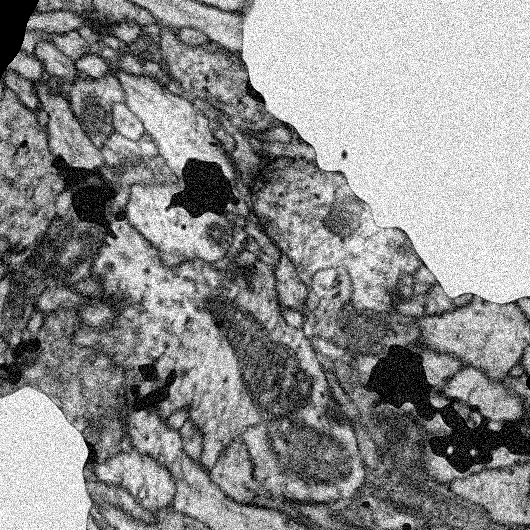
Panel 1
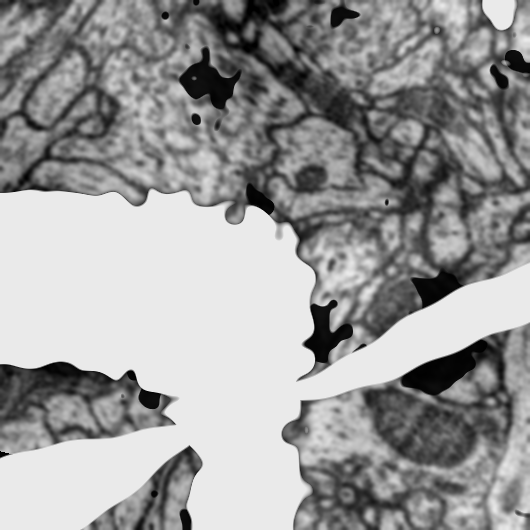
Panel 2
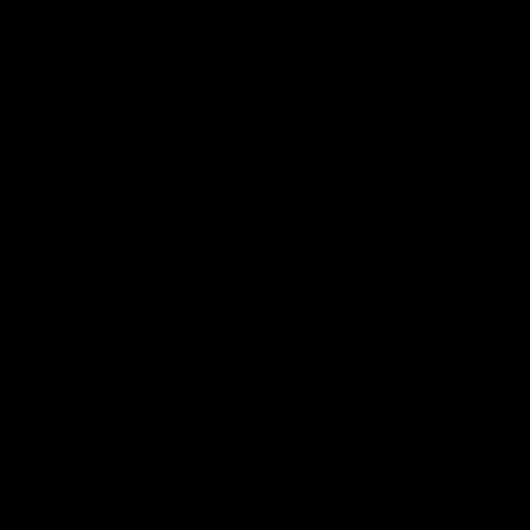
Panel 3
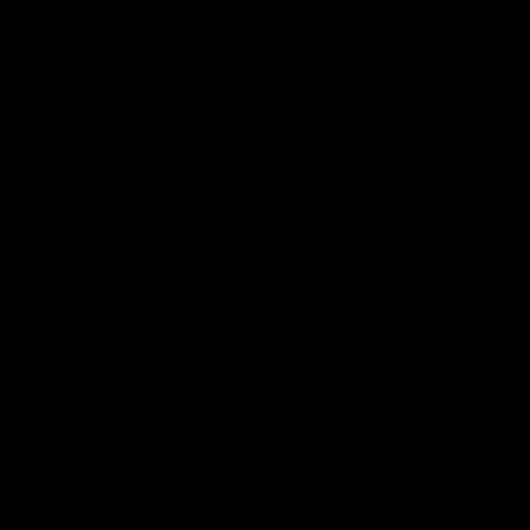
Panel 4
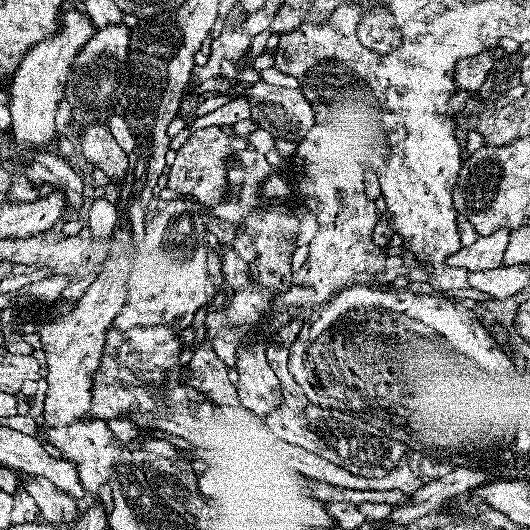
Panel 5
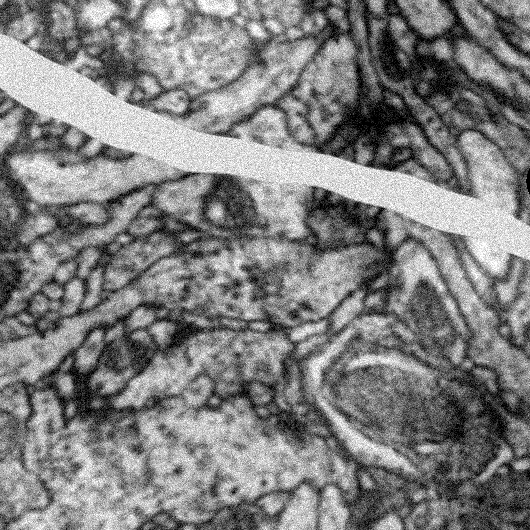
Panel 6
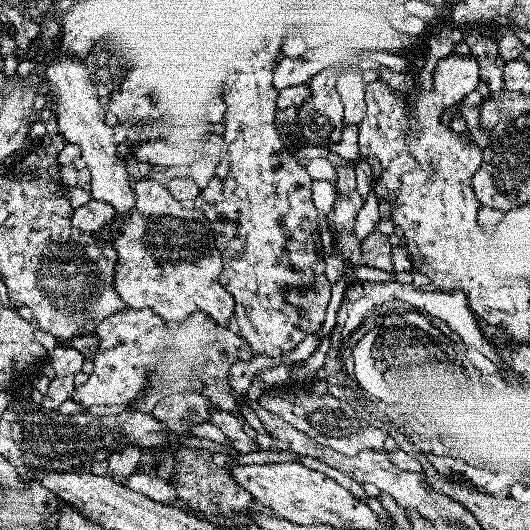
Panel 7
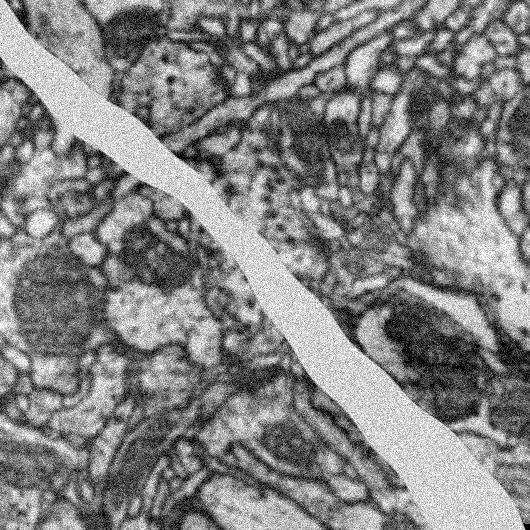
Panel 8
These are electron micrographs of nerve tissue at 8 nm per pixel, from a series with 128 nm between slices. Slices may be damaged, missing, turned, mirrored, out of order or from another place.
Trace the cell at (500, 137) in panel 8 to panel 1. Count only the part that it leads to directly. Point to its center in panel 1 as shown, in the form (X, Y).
(493, 335)

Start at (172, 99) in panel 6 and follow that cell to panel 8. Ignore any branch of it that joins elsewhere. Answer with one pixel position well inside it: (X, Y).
(87, 249)

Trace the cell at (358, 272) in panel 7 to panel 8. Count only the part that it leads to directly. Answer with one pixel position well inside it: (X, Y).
(164, 306)

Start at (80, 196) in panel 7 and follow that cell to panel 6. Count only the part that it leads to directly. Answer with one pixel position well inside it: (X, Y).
(148, 82)

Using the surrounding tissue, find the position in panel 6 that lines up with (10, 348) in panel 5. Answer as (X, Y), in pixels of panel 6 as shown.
(260, 17)

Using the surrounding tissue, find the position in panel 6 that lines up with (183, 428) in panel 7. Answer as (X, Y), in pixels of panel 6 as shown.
(413, 113)

